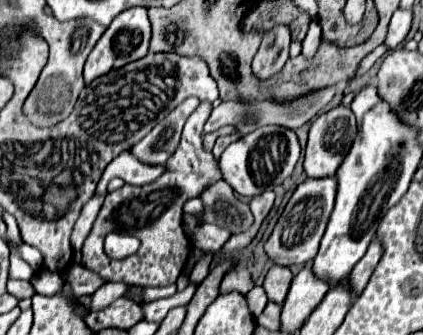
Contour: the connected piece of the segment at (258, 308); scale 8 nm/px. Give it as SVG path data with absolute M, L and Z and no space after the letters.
M253 287L245 297L247 297L247 303L249 303L251 313L253 313L255 317L259 317L261 311L265 309L265 305L267 305L267 295L265 295L263 287Z

